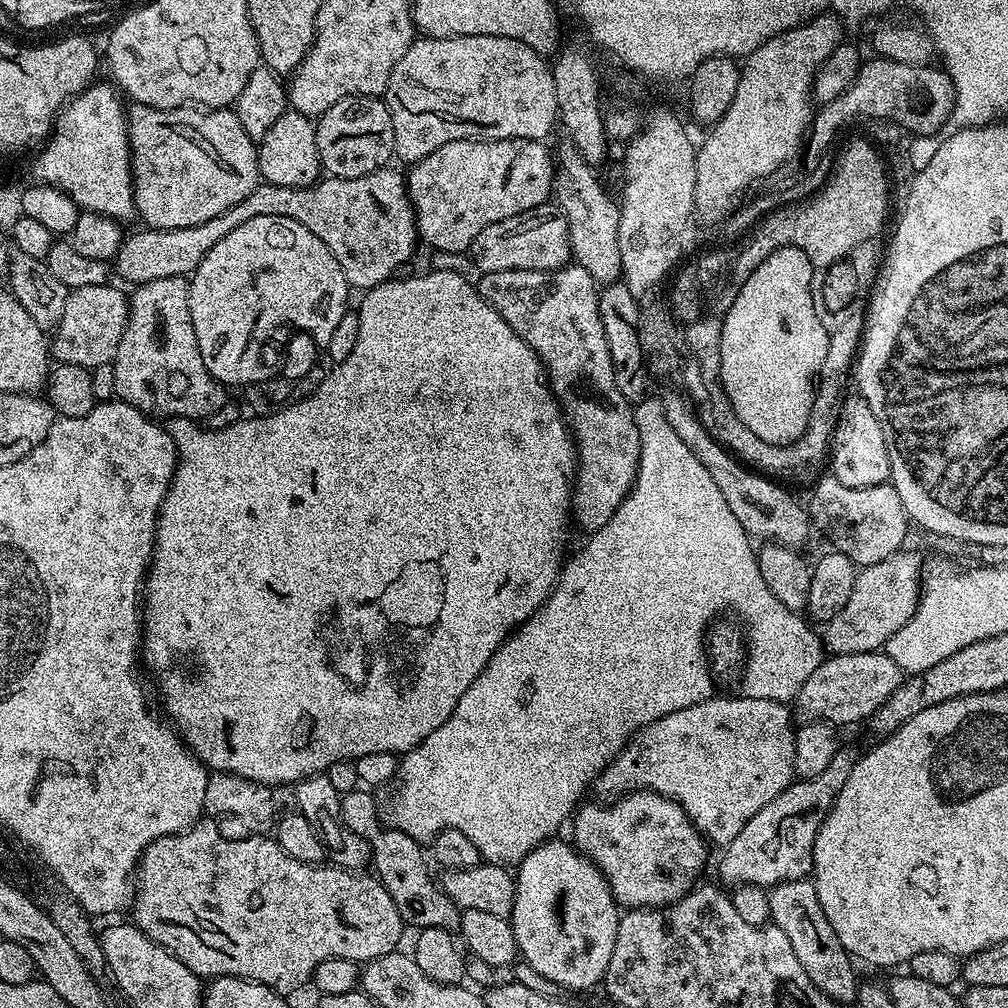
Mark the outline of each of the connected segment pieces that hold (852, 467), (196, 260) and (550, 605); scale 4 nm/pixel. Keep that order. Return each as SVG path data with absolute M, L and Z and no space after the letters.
M859 394L845 395L840 406L840 417L836 423L836 435L830 445L831 475L836 476L843 486L856 488L876 487L889 483L890 454L888 437L879 418L870 410L870 406Z
M385 166L362 178L328 176L305 188L261 182L242 198L242 202L234 202L234 206L218 214L218 218L210 218L210 222L185 228L145 227L144 232L129 235L120 245L114 261L115 275L117 272L125 280L123 283L131 286L154 282L158 278L191 277L206 253L214 250L230 230L259 216L302 222L310 234L326 242L353 289L367 290L393 279L418 245L416 212L408 196L405 173Z
M646 398L641 404L635 405L634 411L640 431L640 460L636 463L636 480L632 484L630 495L621 502L618 510L614 510L606 526L587 537L588 541L581 546L580 552L574 553L572 557L569 555L563 561L556 586L548 596L548 601L500 645L482 674L478 674L478 678L470 682L470 690L466 690L466 694L458 698L458 706L454 706L450 718L446 718L446 722L442 722L442 726L438 726L438 730L434 730L434 734L430 734L419 746L403 753L396 770L394 787L391 789L392 797L389 798L388 805L383 805L382 812L385 817L388 815L389 825L398 831L404 831L410 838L419 842L431 842L443 828L462 830L462 834L466 834L466 838L470 838L470 842L478 846L481 857L487 863L519 865L526 854L559 833L556 831L563 826L564 819L566 824L569 817L577 811L581 803L580 795L590 788L597 775L604 771L604 767L627 746L628 741L640 729L647 728L666 714L674 714L674 710L686 710L686 706L712 699L714 673L709 667L706 633L717 619L716 612L732 611L740 615L739 623L746 637L746 655L742 665L742 692L745 696L788 704L794 694L800 691L806 678L810 678L810 674L814 674L816 667L826 658L823 639L819 635L812 636L813 625L803 615L782 606L782 602L774 598L774 590L766 586L756 561L758 552L755 547L752 549L753 541L748 531L744 529L742 522L738 522L738 518L734 518L730 506L726 506L726 498L722 498L718 485L714 478L710 478L706 466L702 466L690 446L686 446L686 442L682 442L682 438L674 434L674 426L670 426L666 418L663 403L659 399Z

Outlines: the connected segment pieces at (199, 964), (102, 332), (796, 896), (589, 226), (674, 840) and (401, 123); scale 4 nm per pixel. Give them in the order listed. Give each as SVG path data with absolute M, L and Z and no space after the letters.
M197 822L185 832L163 836L146 846L138 865L138 887L130 904L131 923L177 956L194 975L241 976L289 994L307 985L318 962L326 962L326 958L367 962L401 947L406 925L375 875L303 864L290 858L267 835L228 840L215 823L204 823Z
M111 283L98 286L73 288L66 298L66 310L62 312L59 328L50 340L50 352L61 364L73 364L89 370L115 361L118 342L128 321L129 297L125 289L112 288Z
M811 879L791 880L777 884L768 892L770 898L771 923L786 934L798 962L802 962L802 970L810 977L810 982L822 990L832 1000L842 1006L856 1003L856 992L861 981L856 980L856 968L851 952L845 950L842 942L838 942L838 934L834 934L834 926L830 926L830 918L822 914L822 902L818 902L816 885Z
M564 140L556 148L554 162L556 175L553 177L553 197L561 215L567 218L568 240L571 242L572 255L575 263L582 266L599 285L607 286L615 283L623 273L621 268L621 243L618 242L618 226L620 225L620 209L617 201L608 196L601 182L598 180L593 165L582 158L580 151L571 141Z
M633 790L625 792L623 796L611 802L600 803L604 804L586 805L585 803L575 813L571 821L573 824L570 840L577 850L586 859L591 860L593 866L604 875L612 896L621 909L667 908L668 905L682 899L684 893L692 891L694 885L701 879L700 871L704 868L709 845L700 835L700 831L693 826L686 810L678 806L678 802L657 792Z
M451 36L450 38L417 38L412 41L410 50L402 54L398 66L394 66L394 74L390 74L390 82L386 93L386 103L390 110L390 118L394 122L395 155L407 162L415 162L426 158L426 154L434 154L438 146L446 146L446 142L455 140L543 140L549 139L552 127L558 124L558 98L554 90L554 78L549 61L539 56L534 49L518 42L514 38L501 36Z

